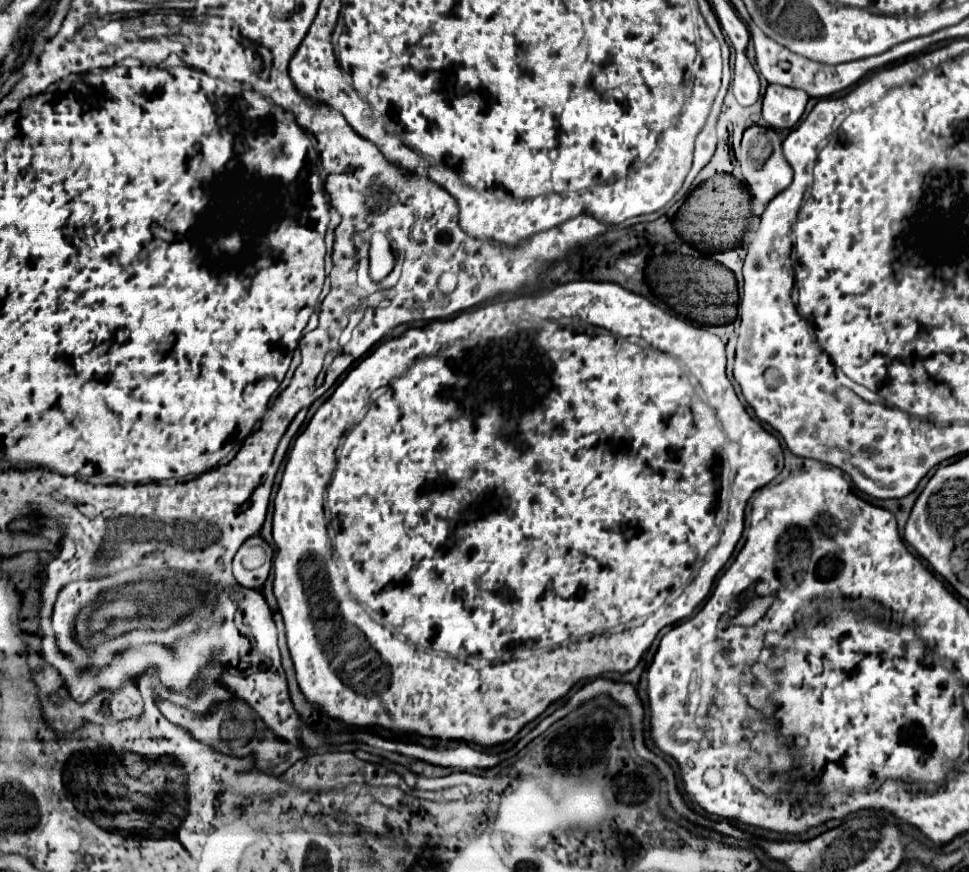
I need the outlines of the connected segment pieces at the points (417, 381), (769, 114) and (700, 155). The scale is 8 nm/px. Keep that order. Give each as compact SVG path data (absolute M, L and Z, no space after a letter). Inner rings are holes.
M575 280L575 282L559 284L559 286L555 286L552 289L542 289L540 292L531 295L519 296L509 300L509 302L495 302L495 304L481 306L481 308L480 306L475 309L471 308L461 312L457 318L435 320L433 324L429 324L425 328L409 328L405 334L401 334L397 338L389 338L381 346L377 346L377 350L373 350L365 360L361 360L347 374L347 378L331 394L331 398L315 412L315 416L307 424L305 432L295 440L293 450L289 452L289 460L287 460L287 466L285 466L285 472L283 472L283 480L281 480L279 492L275 496L275 514L273 514L275 582L273 582L273 592L275 592L275 598L279 600L279 610L281 610L283 620L285 620L287 644L289 644L291 660L295 664L297 682L299 682L299 688L301 688L303 696L307 698L307 702L315 704L329 718L341 720L343 724L349 724L349 726L359 726L359 728L381 726L381 728L387 728L387 730L391 730L395 734L419 734L419 736L425 736L425 738L437 738L437 740L445 740L445 742L447 740L463 740L467 744L495 746L495 744L503 744L503 742L511 740L527 722L531 722L539 714L543 714L549 704L553 704L553 702L561 700L563 696L567 696L569 690L577 682L594 679L604 675L605 672L621 672L621 674L631 672L637 666L639 660L641 660L641 656L645 654L645 650L651 646L651 642L655 640L659 630L679 622L681 618L689 618L691 612L697 608L697 604L709 594L717 572L731 558L731 554L735 550L735 544L739 542L739 538L743 534L743 522L745 522L743 512L745 512L747 500L751 498L751 494L755 490L759 490L765 484L769 484L783 470L783 450L781 450L779 440L773 434L769 434L757 420L753 420L747 414L747 410L743 408L743 404L739 402L739 398L737 398L737 394L733 390L733 384L729 382L729 378L725 374L725 364L727 364L725 344L721 342L719 336L707 332L705 326L697 326L697 324L693 324L689 320L685 322L685 320L677 318L676 315L666 310L661 310L660 306L647 300L645 296L629 292L629 290L625 290L623 286L619 286L615 282L593 282L593 280ZM557 320L573 322L573 326L561 326L561 324L557 324ZM629 336L639 336L643 342L637 344ZM371 392L379 392L377 398L371 396ZM722 499L728 500L729 509L727 524L723 534L721 534L721 540L719 540L719 528L715 524L715 514L717 514L717 506L719 506L719 502ZM335 518L339 520L339 532L337 534L329 534L329 528ZM701 554L705 554L707 560L705 560L703 568L695 576L693 584L689 584L691 572L693 572L691 566L695 564L695 560ZM303 584L305 586L309 584L309 588L305 588L309 592L307 594L309 602L303 602ZM323 592L327 592L327 596L333 596L336 603L339 603L337 604L336 616L338 616L338 613L347 613L347 616L350 616L350 620L341 620L339 618L339 622L336 624L332 618L324 618L321 608L315 610L315 600L311 600L311 596L323 596ZM500 662L505 662L505 664L495 666L493 668L493 680L491 678L488 680L488 677L491 677L490 667Z
M771 84L763 96L763 120L775 130L789 130L803 116L807 100L803 90Z
M721 90L719 96L715 98L713 102L713 108L711 108L711 114L707 118L707 124L705 128L699 132L697 140L695 140L695 158L693 158L693 168L691 172L687 174L687 180L683 182L683 188L677 192L675 200L683 198L687 192L689 192L689 186L693 182L693 178L699 174L699 170L711 160L713 152L715 152L715 144L717 144L717 136L715 136L715 124L717 124L717 118L719 118L719 112L721 112L721 104L723 104L723 98L725 98L727 90Z

